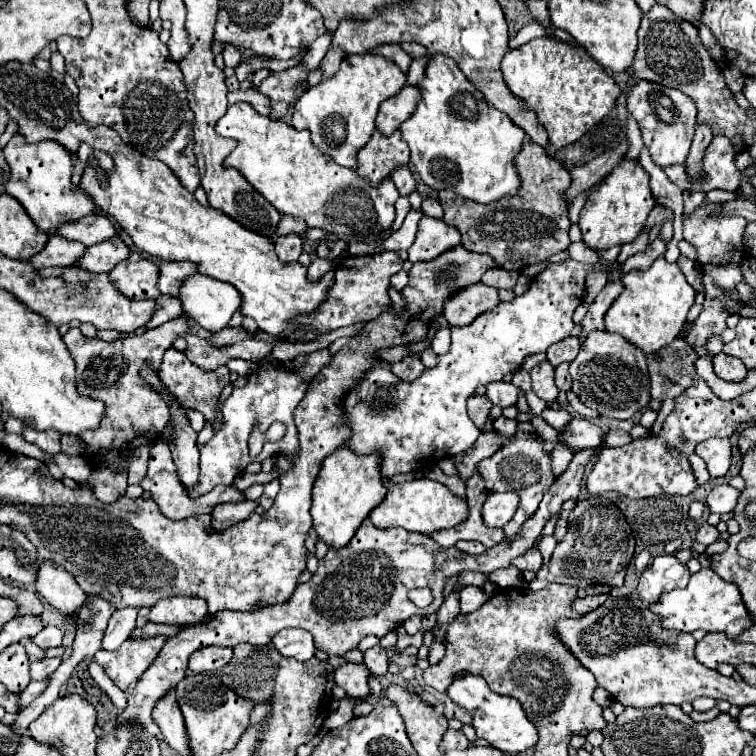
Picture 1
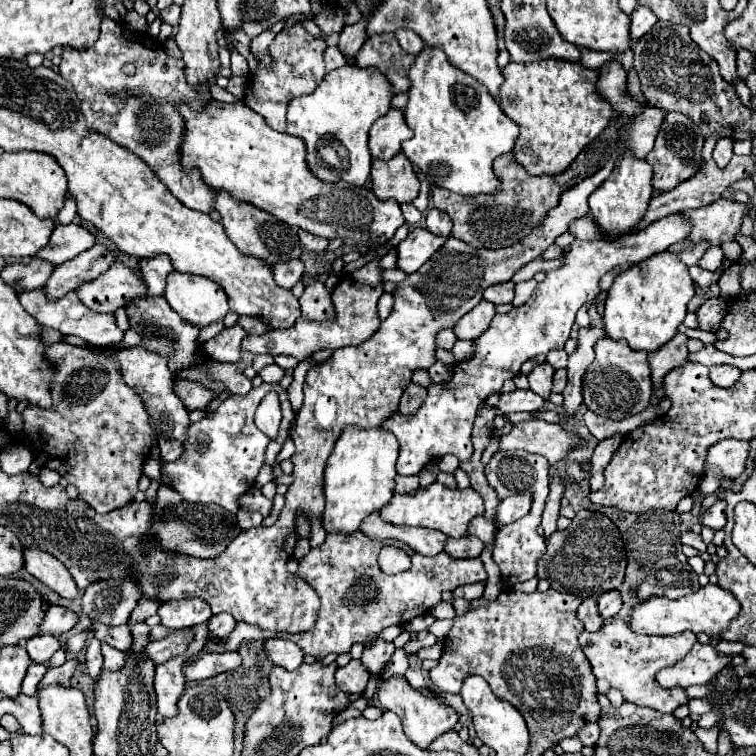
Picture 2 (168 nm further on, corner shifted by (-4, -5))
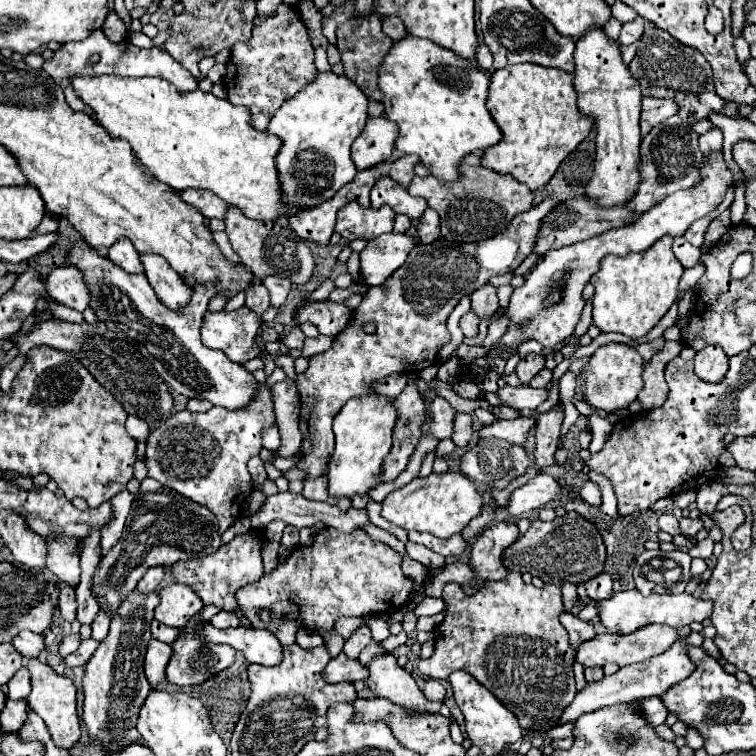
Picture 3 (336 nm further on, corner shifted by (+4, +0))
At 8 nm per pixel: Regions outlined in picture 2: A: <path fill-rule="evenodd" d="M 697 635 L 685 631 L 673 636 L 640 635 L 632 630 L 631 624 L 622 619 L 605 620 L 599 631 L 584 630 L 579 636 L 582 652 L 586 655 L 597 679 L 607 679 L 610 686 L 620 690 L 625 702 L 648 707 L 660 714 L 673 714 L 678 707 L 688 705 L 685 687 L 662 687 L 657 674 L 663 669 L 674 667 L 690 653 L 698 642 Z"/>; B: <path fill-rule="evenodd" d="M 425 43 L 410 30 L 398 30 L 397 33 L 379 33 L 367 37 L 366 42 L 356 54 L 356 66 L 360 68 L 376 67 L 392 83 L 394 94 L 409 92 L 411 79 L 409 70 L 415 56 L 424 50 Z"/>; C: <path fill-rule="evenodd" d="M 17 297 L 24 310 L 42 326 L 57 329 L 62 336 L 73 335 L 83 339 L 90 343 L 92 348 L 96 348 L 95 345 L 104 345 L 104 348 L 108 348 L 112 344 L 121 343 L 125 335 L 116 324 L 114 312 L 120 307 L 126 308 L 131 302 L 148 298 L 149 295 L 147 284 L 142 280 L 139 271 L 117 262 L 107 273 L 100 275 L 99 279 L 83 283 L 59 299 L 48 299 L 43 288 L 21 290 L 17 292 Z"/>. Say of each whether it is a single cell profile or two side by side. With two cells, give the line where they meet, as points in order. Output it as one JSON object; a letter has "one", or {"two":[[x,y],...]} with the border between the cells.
{"A":"one","B":{"two":[[395,34],[399,44],[414,56]]},"C":{"two":[[76,290],[75,293],[79,300],[87,306],[99,312],[113,313]]}}

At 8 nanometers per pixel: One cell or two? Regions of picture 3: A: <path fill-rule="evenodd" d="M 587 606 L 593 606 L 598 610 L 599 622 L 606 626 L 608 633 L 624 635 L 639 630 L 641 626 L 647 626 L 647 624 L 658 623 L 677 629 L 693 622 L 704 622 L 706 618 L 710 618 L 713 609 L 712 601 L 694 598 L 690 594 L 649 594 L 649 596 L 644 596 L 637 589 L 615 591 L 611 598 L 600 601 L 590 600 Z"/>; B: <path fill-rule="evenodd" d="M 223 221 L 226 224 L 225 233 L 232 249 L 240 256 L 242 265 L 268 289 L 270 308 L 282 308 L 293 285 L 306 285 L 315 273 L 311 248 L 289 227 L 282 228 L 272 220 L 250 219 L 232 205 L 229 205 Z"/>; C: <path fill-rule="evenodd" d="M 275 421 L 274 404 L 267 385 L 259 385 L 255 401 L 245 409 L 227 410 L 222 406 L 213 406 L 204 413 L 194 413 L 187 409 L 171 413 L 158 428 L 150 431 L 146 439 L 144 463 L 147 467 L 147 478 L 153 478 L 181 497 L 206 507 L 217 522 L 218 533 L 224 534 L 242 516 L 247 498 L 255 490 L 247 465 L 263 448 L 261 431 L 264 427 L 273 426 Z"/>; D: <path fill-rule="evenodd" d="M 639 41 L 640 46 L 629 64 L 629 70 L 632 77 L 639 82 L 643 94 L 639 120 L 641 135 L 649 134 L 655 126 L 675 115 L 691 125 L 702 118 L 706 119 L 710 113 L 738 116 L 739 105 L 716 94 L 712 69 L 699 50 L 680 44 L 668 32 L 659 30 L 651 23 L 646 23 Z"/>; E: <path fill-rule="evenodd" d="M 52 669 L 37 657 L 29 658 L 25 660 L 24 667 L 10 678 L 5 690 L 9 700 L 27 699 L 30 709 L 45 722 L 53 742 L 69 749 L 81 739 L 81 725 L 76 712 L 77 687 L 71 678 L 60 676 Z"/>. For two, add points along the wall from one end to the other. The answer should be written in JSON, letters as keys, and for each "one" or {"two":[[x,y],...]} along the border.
{"A":"one","B":{"two":[[260,280],[268,275],[275,275],[285,277],[293,284]]},"C":"one","D":{"two":[[643,96],[652,95],[654,97],[672,99],[677,104],[677,114]]},"E":{"two":[[24,665],[30,677],[30,690],[27,698]]}}

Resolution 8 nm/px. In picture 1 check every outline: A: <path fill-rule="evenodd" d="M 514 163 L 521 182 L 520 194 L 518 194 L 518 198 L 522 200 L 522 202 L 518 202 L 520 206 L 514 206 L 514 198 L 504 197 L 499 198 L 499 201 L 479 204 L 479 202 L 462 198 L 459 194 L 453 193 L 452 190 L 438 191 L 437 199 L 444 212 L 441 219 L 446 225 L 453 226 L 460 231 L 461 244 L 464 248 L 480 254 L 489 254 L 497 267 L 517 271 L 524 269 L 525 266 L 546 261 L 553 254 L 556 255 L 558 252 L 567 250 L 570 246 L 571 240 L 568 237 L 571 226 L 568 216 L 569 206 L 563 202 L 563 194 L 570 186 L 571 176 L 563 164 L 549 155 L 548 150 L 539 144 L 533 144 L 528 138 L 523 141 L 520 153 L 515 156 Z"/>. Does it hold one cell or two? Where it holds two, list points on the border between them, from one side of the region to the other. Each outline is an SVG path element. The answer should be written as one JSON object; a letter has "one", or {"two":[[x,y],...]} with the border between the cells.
{"A":"one"}

